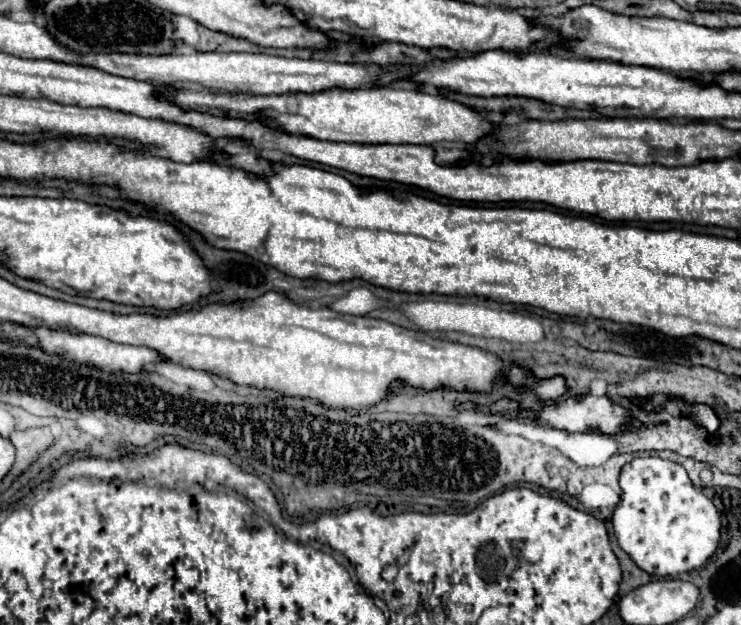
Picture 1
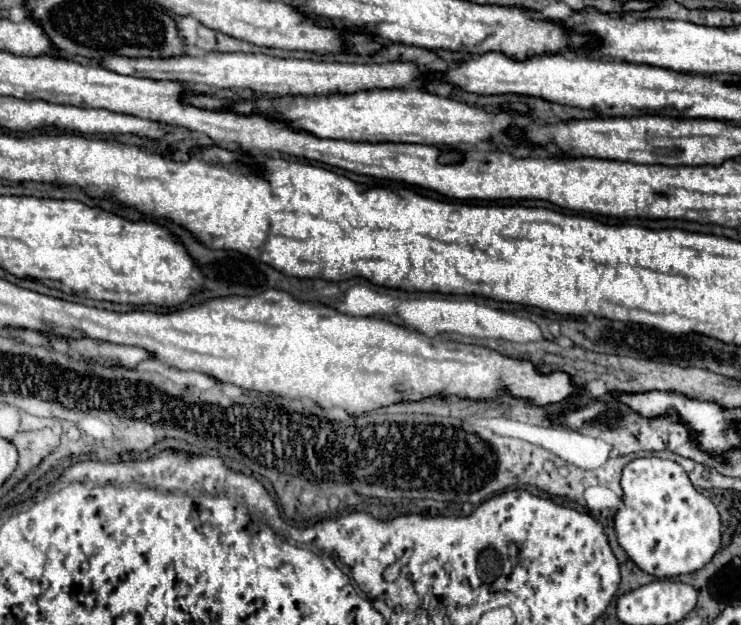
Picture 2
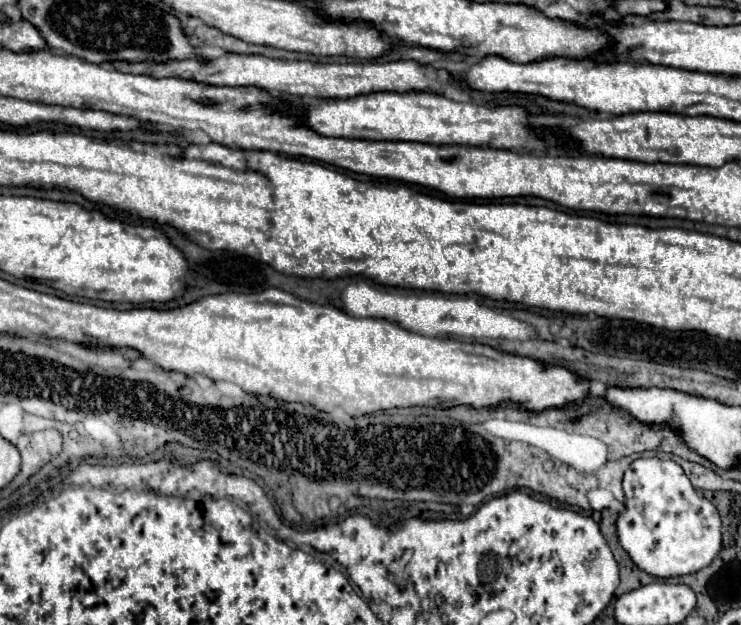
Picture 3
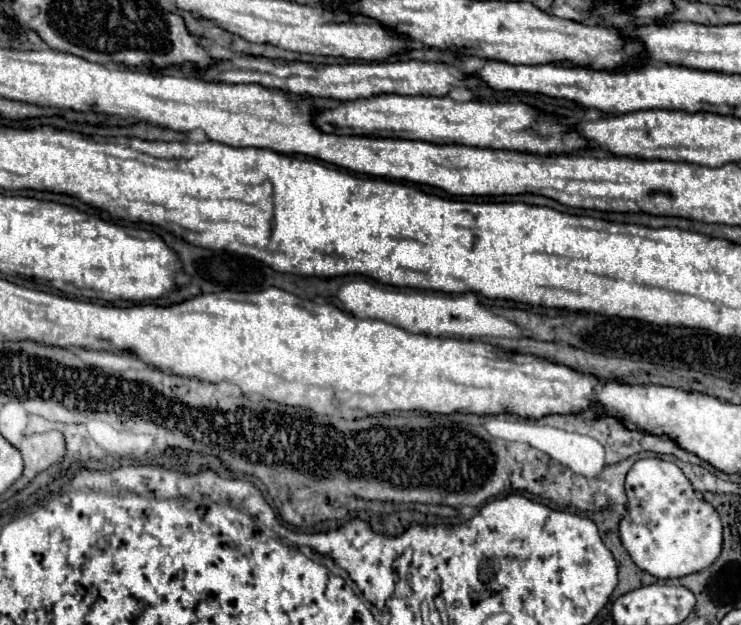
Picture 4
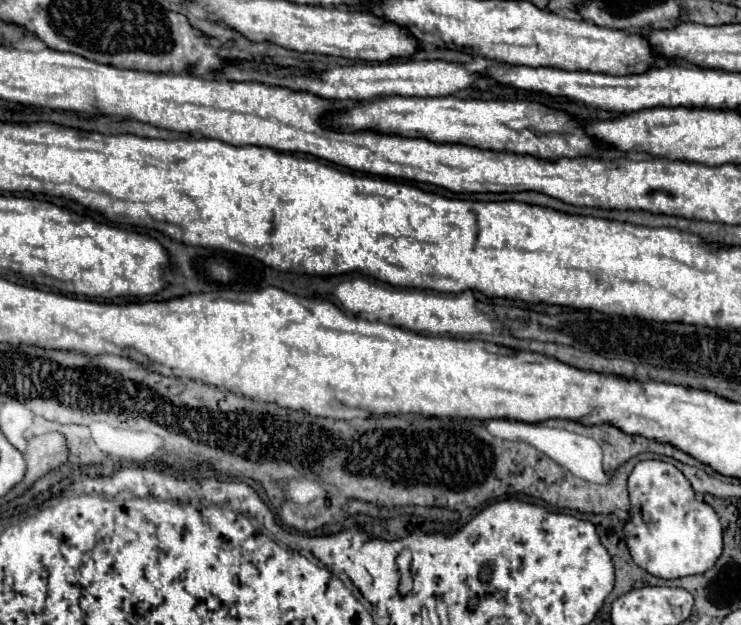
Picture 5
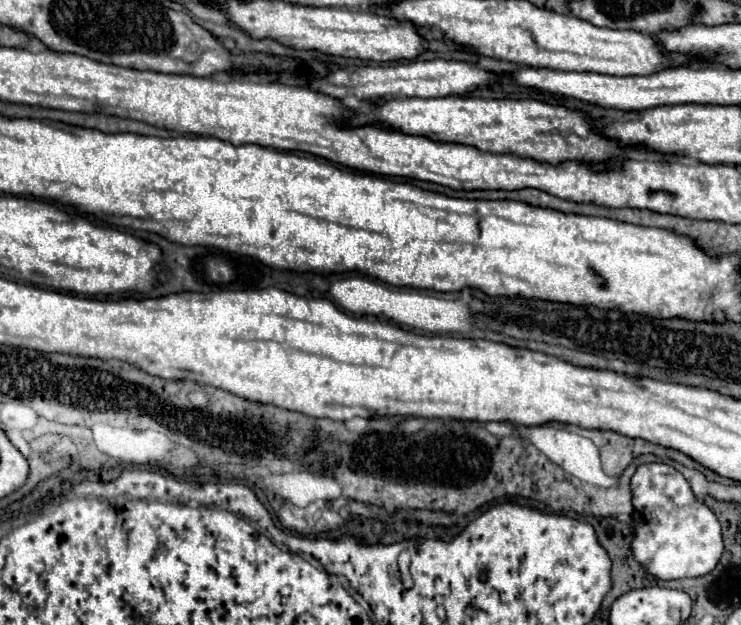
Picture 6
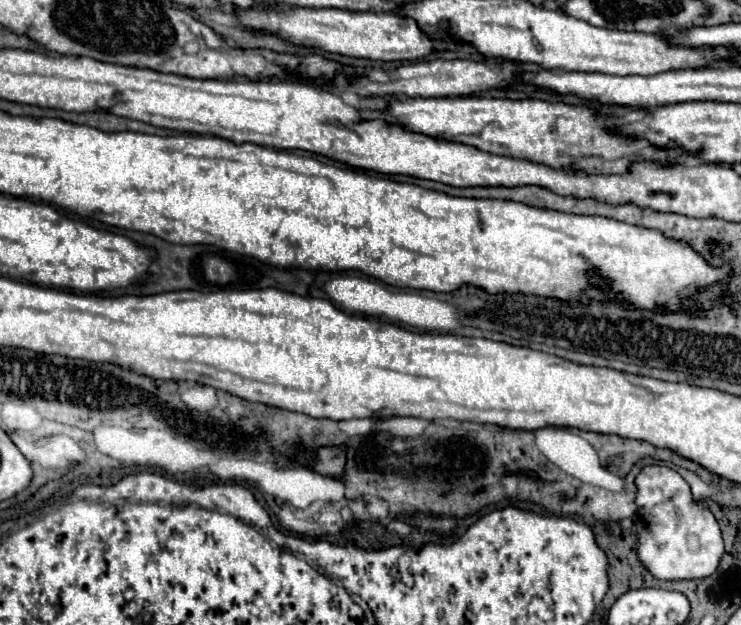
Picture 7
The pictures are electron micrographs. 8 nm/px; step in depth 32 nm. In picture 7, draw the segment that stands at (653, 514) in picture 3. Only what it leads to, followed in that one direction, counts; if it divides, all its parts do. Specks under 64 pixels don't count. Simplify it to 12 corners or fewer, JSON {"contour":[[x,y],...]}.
{"contour":[[672,468],[638,478],[638,558],[702,580],[724,554],[712,512]]}

